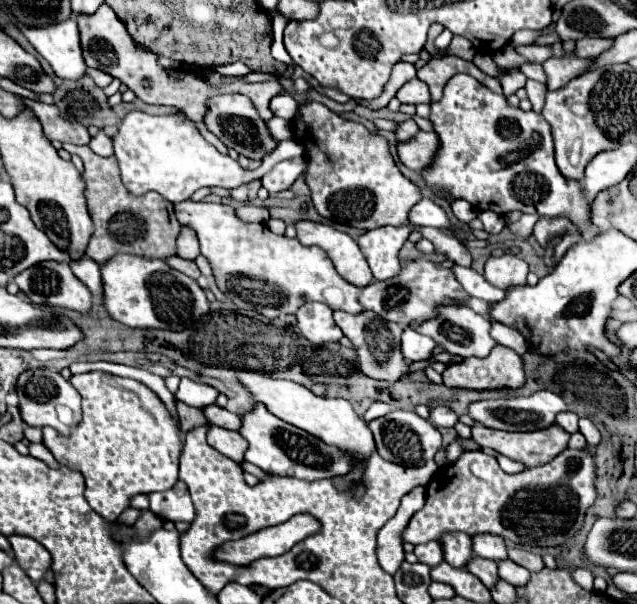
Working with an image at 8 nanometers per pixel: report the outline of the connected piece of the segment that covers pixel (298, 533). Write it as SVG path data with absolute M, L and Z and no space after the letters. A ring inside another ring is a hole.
M298 514L284 524L264 528L234 542L224 542L220 548L216 548L216 560L234 566L248 566L260 558L274 558L288 552L296 542L304 540L318 528L320 524L316 518Z

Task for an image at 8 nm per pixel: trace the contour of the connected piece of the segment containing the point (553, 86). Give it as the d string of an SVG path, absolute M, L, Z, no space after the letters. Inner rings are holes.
M564 56L564 58L548 58L544 64L546 76L548 76L548 90L558 90L564 84L568 84L572 78L580 76L586 68L592 66L592 60L580 60L576 56Z

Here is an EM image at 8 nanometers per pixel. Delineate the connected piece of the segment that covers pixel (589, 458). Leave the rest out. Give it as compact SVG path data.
M564 450L560 452L552 462L538 466L538 468L526 468L520 474L506 474L494 456L488 456L486 452L464 452L454 464L442 466L434 480L426 486L428 496L426 504L420 512L416 512L404 530L402 538L410 544L422 544L430 540L438 540L444 532L466 532L470 536L490 532L498 534L506 540L512 540L514 544L534 544L534 546L560 546L568 538L572 538L584 522L584 514L588 506L596 500L594 490L594 454L580 452L580 450Z

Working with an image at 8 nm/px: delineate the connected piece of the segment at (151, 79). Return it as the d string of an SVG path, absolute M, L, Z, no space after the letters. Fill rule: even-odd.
M104 4L96 14L92 16L78 16L78 30L80 30L80 44L82 44L82 56L86 66L98 68L112 78L118 78L122 84L126 84L142 102L146 104L162 104L162 106L172 106L180 110L186 116L202 116L204 118L204 108L206 108L206 98L216 96L216 94L230 94L230 92L240 92L252 98L254 106L258 108L260 116L264 120L270 120L274 114L270 110L270 100L274 96L280 96L284 88L280 86L278 80L266 80L258 84L250 84L240 76L228 78L226 84L214 86L208 84L200 74L190 72L190 70L166 70L158 64L158 56L136 44L130 34L126 32L124 24L118 20L114 10Z

